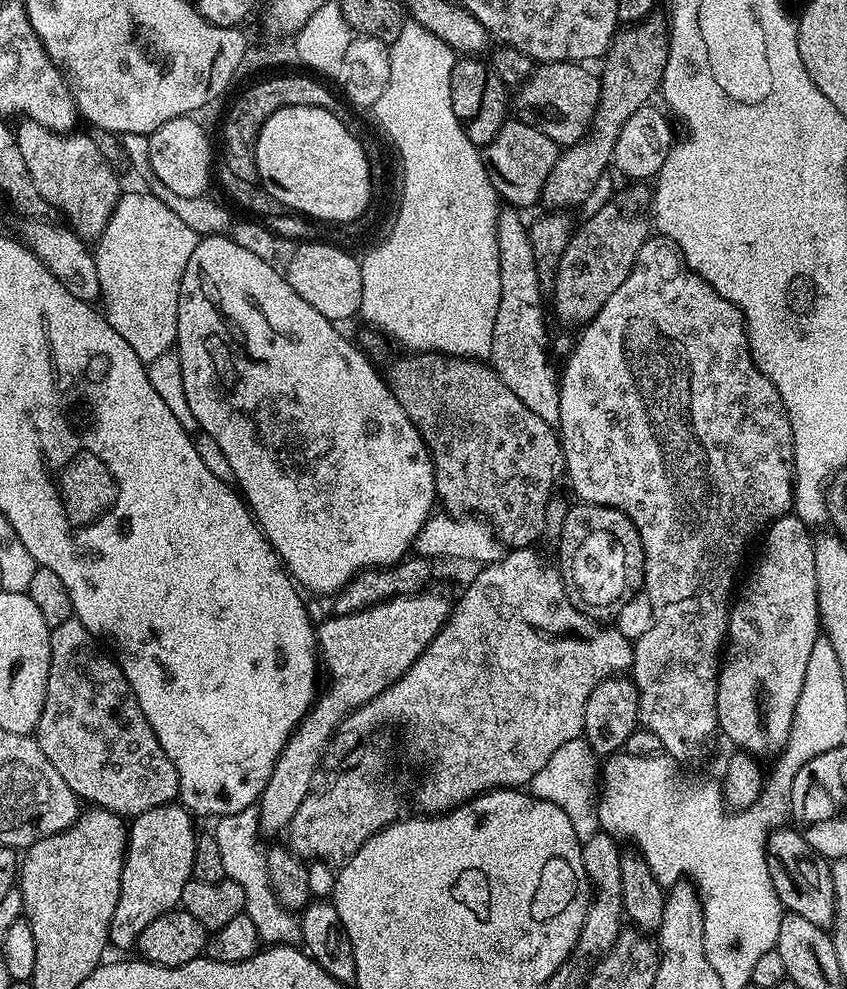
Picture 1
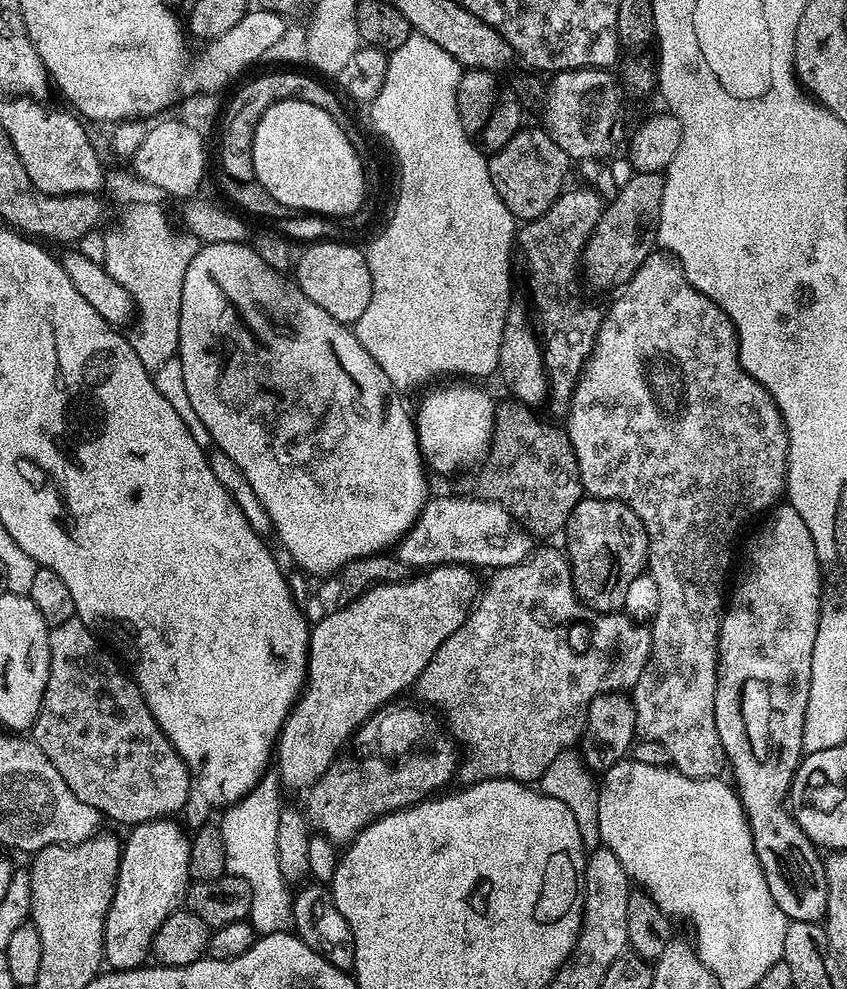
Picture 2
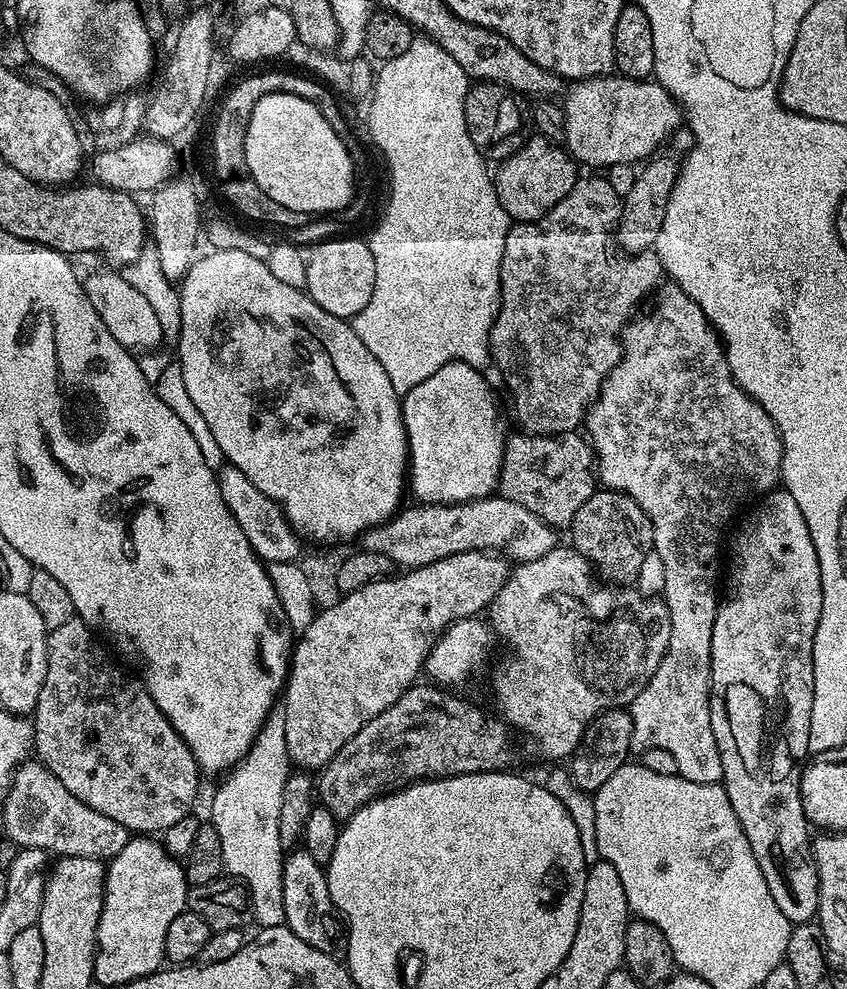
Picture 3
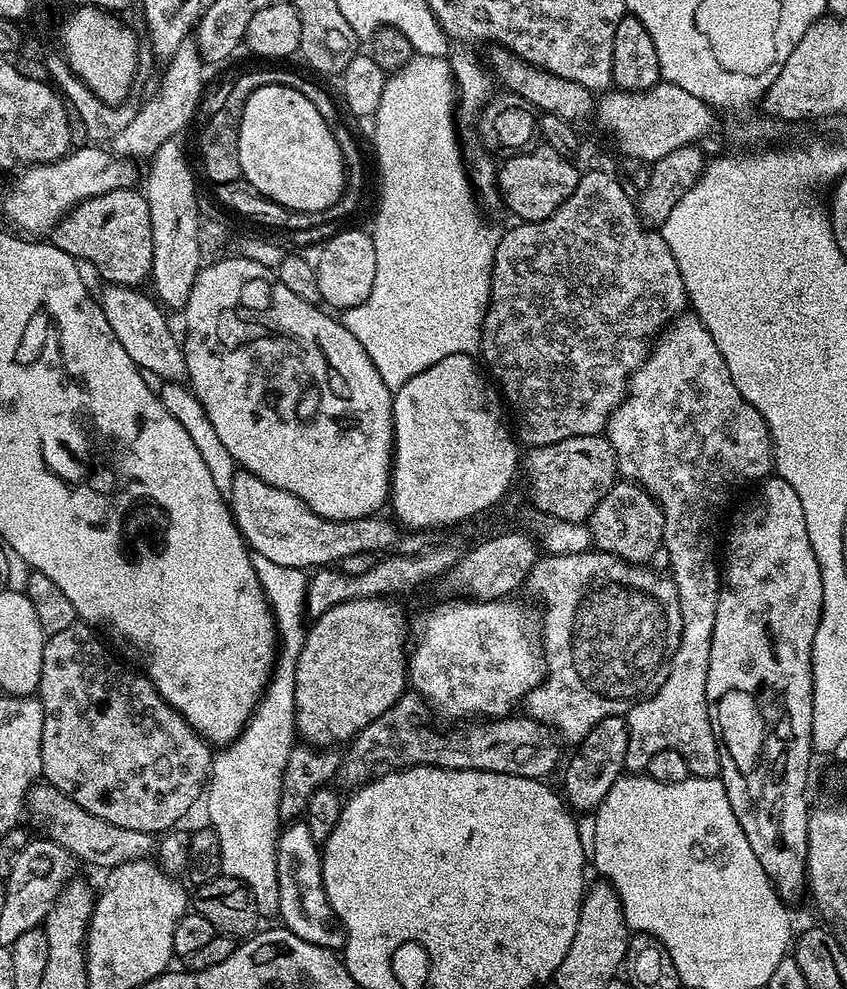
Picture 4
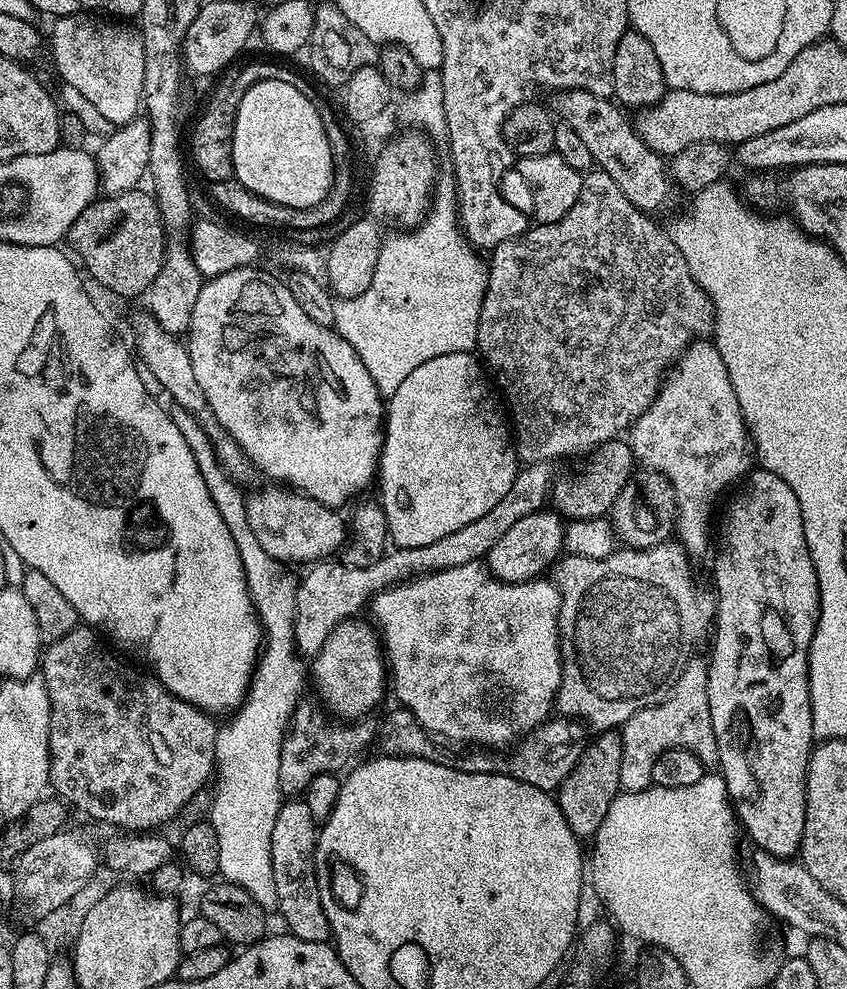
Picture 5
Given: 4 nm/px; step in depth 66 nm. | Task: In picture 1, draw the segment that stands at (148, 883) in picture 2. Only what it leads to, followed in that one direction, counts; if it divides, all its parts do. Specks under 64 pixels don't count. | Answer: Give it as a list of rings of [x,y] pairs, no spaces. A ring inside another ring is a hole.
[[[173,802],[154,806],[131,821],[128,830],[128,855],[122,870],[122,886],[114,918],[110,918],[109,945],[116,948],[137,947],[142,930],[163,912],[171,912],[182,898],[182,886],[192,879],[194,846],[198,829],[192,825],[193,813],[183,804]]]

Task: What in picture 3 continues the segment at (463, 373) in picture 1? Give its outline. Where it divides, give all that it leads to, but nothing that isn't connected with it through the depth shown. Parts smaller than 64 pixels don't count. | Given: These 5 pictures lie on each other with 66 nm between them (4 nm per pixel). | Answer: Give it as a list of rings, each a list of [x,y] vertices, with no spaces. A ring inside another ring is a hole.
[[[579,431],[564,432],[561,436],[519,435],[509,435],[504,441],[504,461],[500,467],[500,482],[498,485],[499,495],[505,496],[510,502],[518,502],[518,506],[526,506],[526,510],[530,510],[530,514],[538,514],[538,518],[542,518],[542,522],[552,525],[553,528],[557,530],[567,529],[571,525],[574,514],[578,514],[578,509],[582,507],[582,502],[586,502],[586,498],[590,498],[594,491],[594,485],[592,485],[592,480],[594,484],[594,453],[591,443]]]

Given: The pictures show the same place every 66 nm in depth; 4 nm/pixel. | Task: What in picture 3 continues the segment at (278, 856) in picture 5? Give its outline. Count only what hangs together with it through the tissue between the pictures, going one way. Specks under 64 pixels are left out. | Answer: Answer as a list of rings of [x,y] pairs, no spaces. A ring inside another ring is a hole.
[[[292,850],[284,857],[282,906],[286,906],[284,924],[294,934],[298,934],[302,942],[325,950],[347,949],[348,926],[345,917],[334,906],[334,898],[330,898],[325,865],[313,860],[308,851]]]

